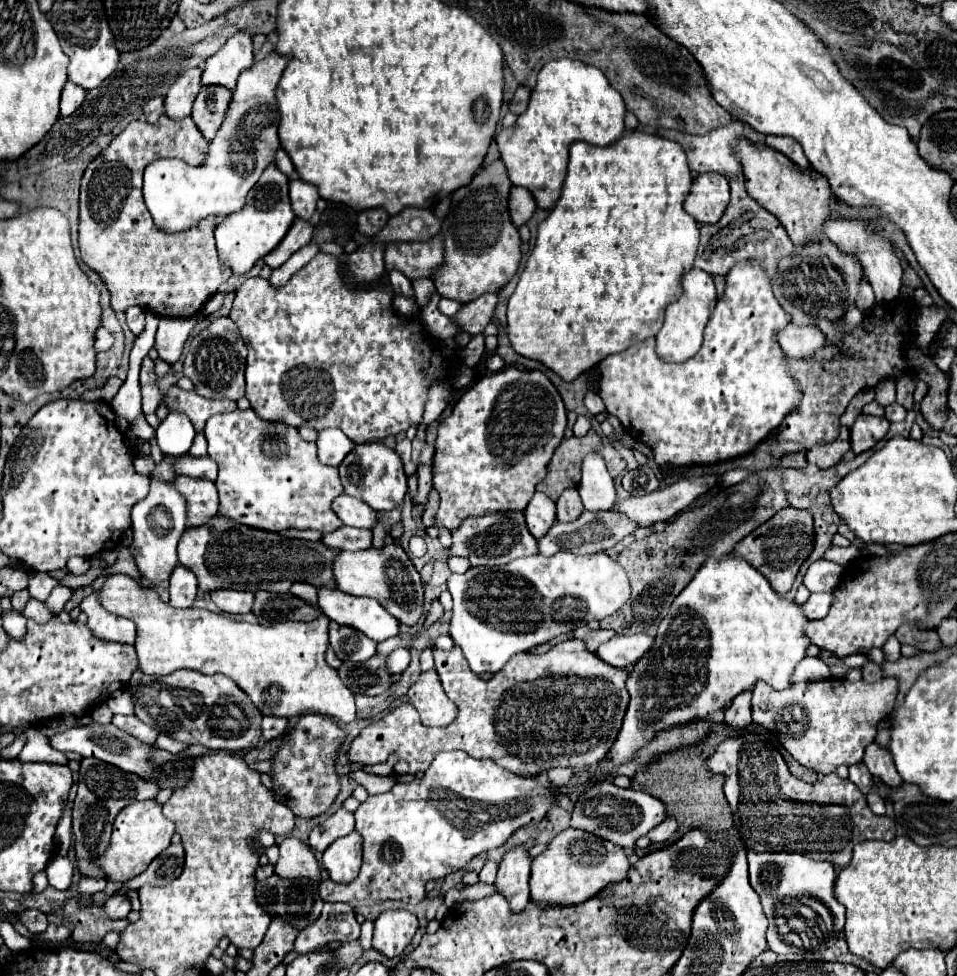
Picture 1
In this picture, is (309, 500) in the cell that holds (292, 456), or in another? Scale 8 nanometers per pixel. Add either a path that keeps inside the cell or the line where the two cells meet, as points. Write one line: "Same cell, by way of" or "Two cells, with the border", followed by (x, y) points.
Same cell, by way of (315, 474)

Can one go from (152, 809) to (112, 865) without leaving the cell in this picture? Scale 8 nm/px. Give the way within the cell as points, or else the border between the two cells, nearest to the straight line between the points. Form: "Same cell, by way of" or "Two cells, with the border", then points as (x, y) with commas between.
Same cell, by way of (132, 848), (112, 860)

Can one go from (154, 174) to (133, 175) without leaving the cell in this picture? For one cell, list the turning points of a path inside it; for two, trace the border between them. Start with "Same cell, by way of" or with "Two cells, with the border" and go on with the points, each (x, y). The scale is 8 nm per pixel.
Two cells, with the border (193, 165), (189, 165), (182, 159), (177, 158), (155, 159), (150, 165), (147, 165), (144, 172), (142, 194), (145, 205), (151, 214)

